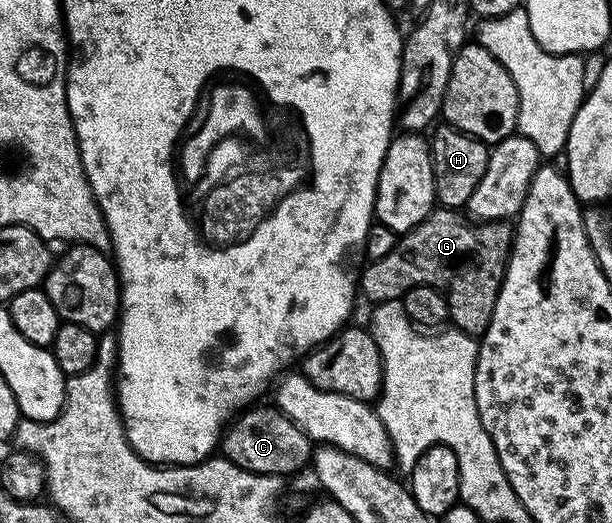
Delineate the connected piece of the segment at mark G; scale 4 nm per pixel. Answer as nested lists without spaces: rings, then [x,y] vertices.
[[[437,207],[427,219],[423,219],[423,223],[400,234],[388,255],[383,255],[383,259],[369,261],[362,268],[359,274],[359,289],[363,297],[366,297],[369,303],[395,301],[404,297],[411,287],[434,285],[444,293],[449,308],[449,321],[456,328],[470,335],[484,334],[493,314],[497,292],[501,290],[501,280],[505,278],[505,262],[509,260],[509,249],[513,245],[514,226],[505,221],[470,223],[464,216],[461,218],[461,215],[458,210]]]

